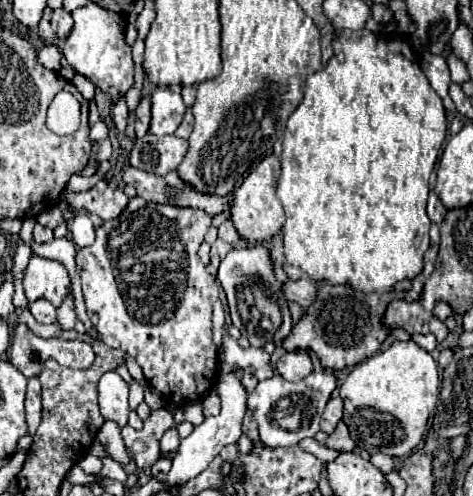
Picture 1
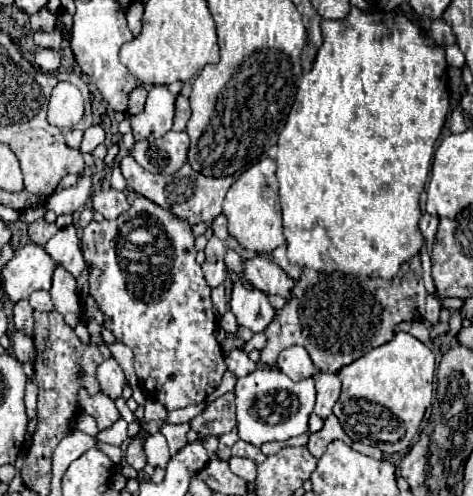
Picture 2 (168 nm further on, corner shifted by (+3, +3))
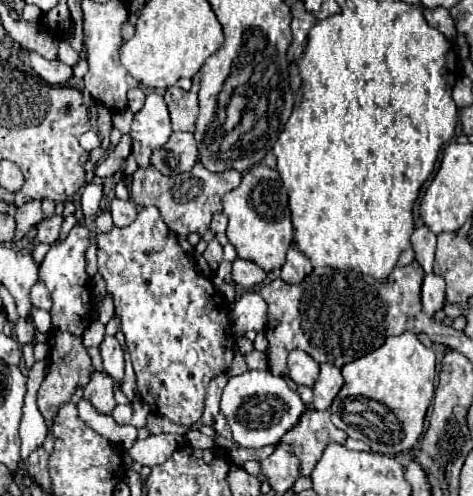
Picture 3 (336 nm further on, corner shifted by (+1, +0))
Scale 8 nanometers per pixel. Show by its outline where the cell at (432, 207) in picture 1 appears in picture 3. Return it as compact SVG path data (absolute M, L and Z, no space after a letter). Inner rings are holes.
M418 226L412 234L412 248L416 254L416 262L420 262L424 272L430 274L436 252L436 234L432 234L432 230L428 230L426 226Z

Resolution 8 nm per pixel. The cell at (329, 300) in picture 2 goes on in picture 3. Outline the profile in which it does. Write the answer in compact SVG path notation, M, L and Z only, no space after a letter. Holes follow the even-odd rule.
M418 262L410 266L396 268L384 282L378 282L370 276L362 276L352 270L334 270L334 268L314 268L300 284L286 284L280 278L266 282L260 290L262 298L268 304L268 324L266 324L266 338L268 338L268 366L272 374L286 374L286 358L294 348L308 352L318 364L328 362L336 368L370 354L372 350L380 348L386 338L402 334L404 330L414 332L414 318L418 312L424 312L420 302L424 270Z

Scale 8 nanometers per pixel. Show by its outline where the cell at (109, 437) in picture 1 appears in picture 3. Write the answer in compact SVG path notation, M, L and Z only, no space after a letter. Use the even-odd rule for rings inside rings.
M94 372L88 386L84 388L84 400L88 400L96 412L100 414L112 414L116 408L114 400L114 380L108 374Z

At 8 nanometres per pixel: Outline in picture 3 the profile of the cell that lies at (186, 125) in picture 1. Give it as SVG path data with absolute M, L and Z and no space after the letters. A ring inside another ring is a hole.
M168 88L164 100L170 110L172 130L194 130L194 122L198 118L198 96L194 92L184 92L182 88Z

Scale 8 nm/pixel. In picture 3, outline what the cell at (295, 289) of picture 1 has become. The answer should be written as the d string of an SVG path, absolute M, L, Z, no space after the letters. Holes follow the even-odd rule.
M236 258L232 264L232 280L242 288L254 288L266 280L266 272L252 260Z

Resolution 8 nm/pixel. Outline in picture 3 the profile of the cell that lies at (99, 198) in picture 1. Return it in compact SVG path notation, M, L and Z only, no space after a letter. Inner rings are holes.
M114 198L110 202L110 214L112 214L112 220L114 220L114 226L118 228L124 228L128 224L134 222L136 218L136 204L132 200L120 200L120 198Z

